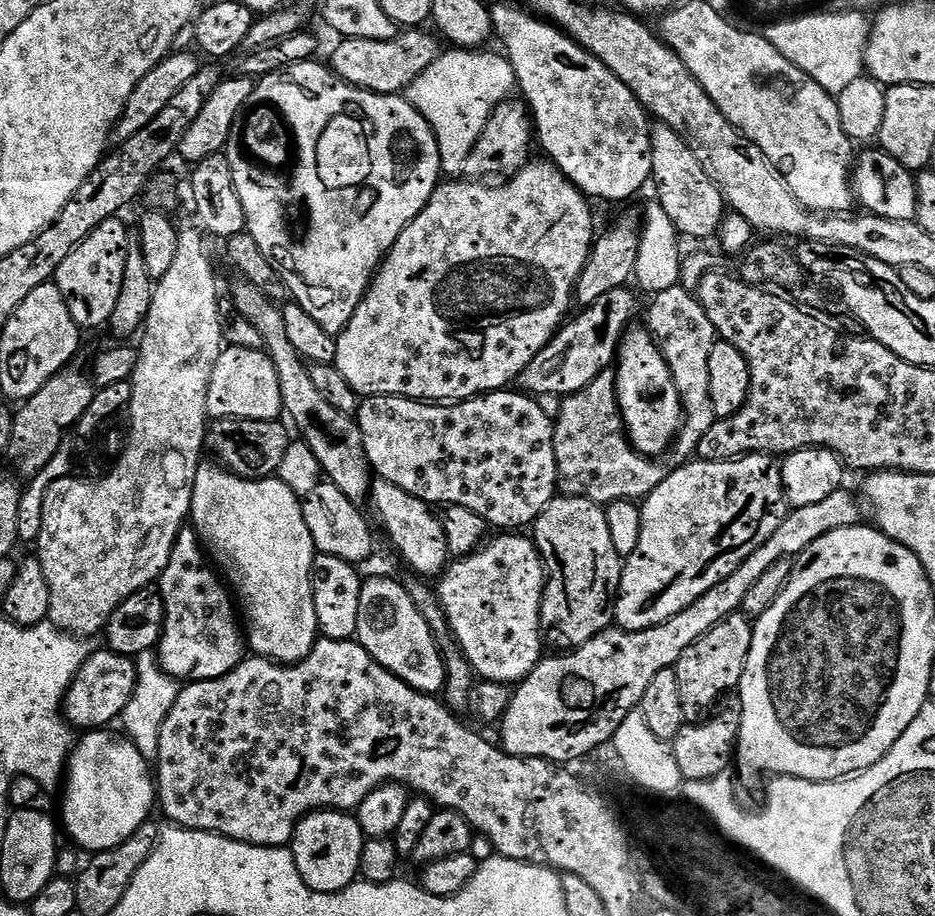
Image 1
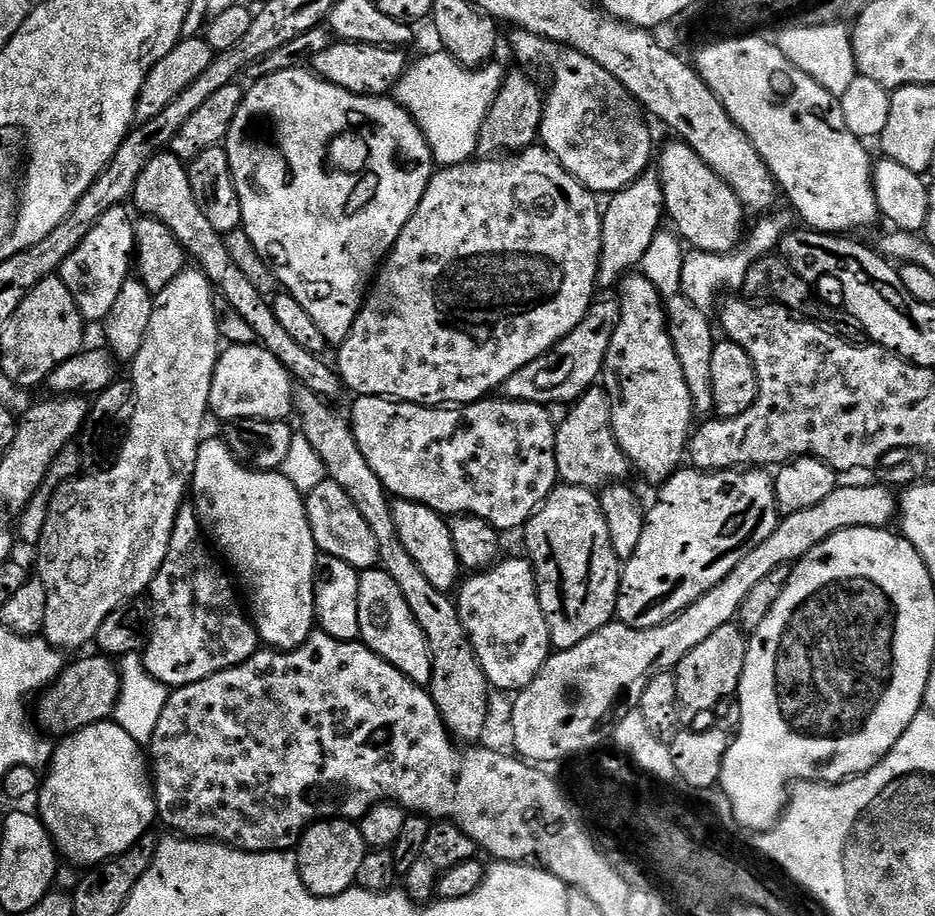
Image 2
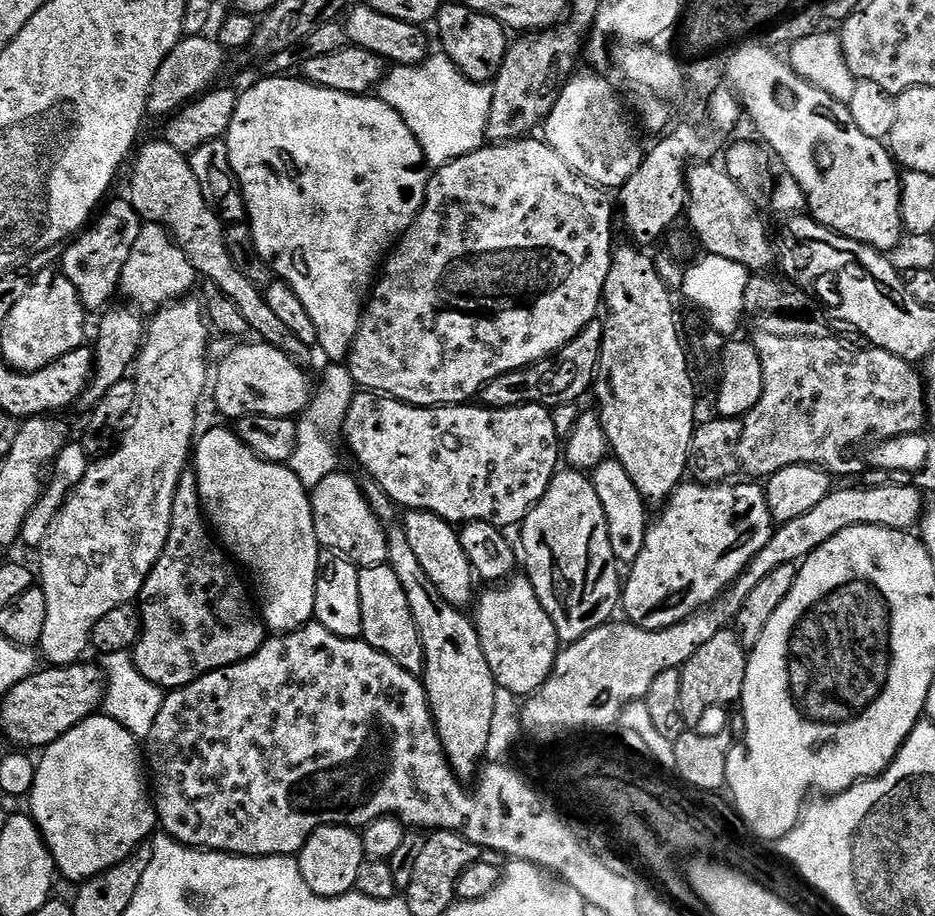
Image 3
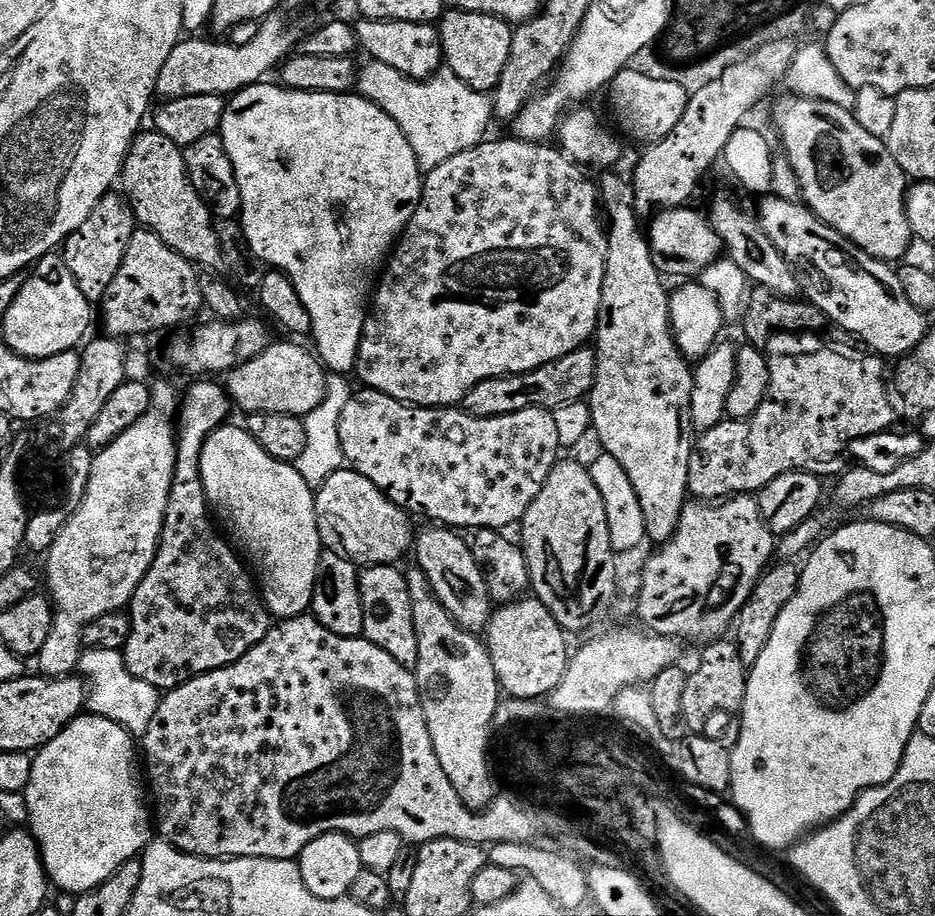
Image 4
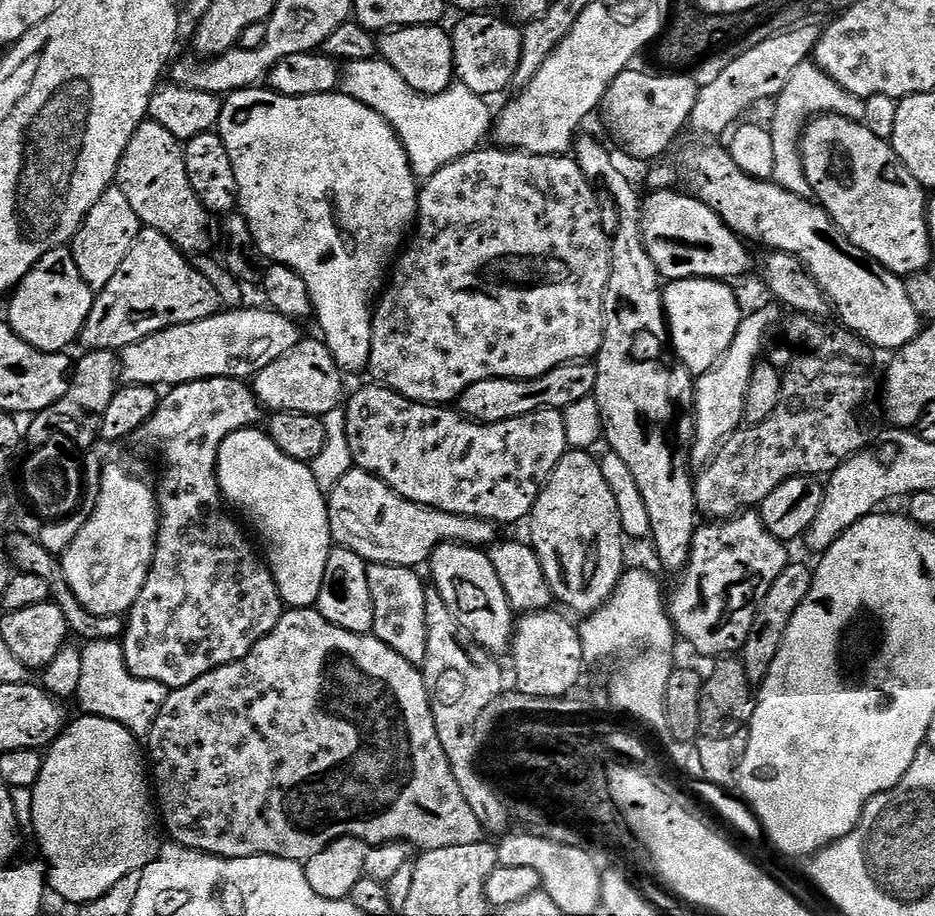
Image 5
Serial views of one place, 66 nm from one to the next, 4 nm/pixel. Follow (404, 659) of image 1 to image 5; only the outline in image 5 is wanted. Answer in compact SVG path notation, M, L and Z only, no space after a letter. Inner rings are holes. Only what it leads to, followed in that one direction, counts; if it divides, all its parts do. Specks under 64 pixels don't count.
M368 564L368 581L370 582L370 598L374 602L374 626L371 635L379 638L390 650L402 654L406 662L417 666L423 665L426 658L426 602L425 581L420 581L419 571L394 566L393 564Z

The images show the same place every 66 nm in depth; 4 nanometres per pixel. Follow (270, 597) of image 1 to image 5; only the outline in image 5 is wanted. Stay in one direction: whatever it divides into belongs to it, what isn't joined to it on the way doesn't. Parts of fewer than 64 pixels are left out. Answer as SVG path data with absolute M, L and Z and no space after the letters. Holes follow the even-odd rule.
M253 426L230 434L226 442L222 442L216 455L216 477L220 483L220 495L252 523L251 531L260 535L264 543L262 555L272 572L280 601L288 608L313 607L320 598L322 578L326 578L326 562L334 541L328 517L328 497L325 489L318 486L311 467L282 454L267 431Z

